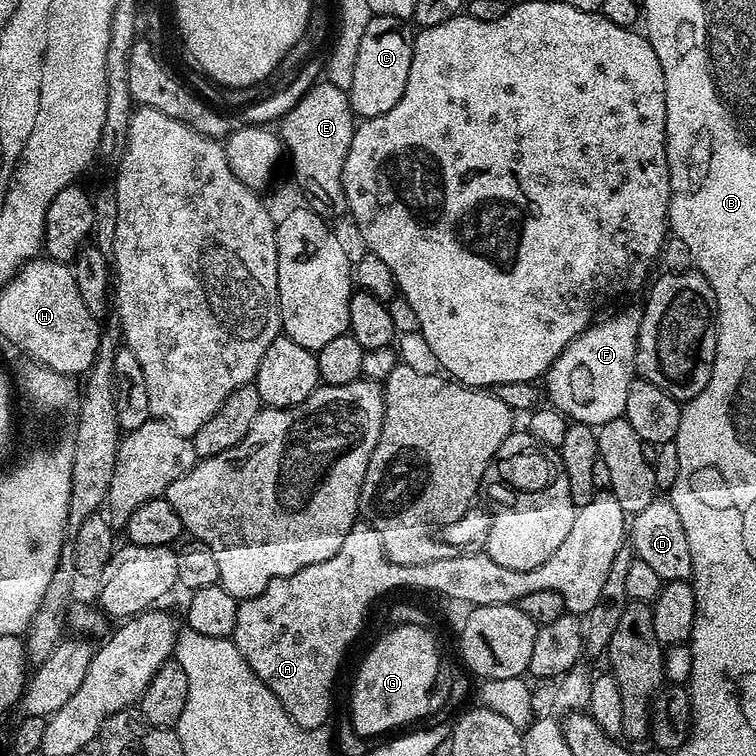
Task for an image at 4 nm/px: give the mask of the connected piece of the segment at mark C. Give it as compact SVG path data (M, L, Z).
M373 15L366 34L362 34L362 43L358 46L358 58L354 62L354 82L346 89L353 113L364 120L386 114L402 98L406 82L410 78L410 58L414 32L403 20L393 16Z

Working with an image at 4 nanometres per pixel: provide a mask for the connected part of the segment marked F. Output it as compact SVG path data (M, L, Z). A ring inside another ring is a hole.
M636 307L618 313L613 320L601 319L570 341L543 377L547 403L577 424L599 426L621 419L626 410L626 394L630 394L632 381L638 376L636 343L640 333L640 314L641 309Z

